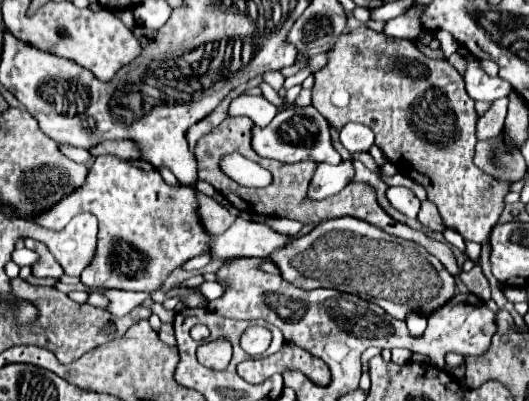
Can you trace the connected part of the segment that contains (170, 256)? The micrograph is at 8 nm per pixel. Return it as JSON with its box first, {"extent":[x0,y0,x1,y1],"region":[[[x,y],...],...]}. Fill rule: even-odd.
{"extent":[36,155,296,291],"region":[[[110,155],[96,157],[86,185],[38,217],[36,223],[60,231],[80,211],[94,213],[100,227],[96,257],[86,269],[86,281],[82,281],[88,287],[152,291],[172,269],[206,249],[220,261],[232,257],[268,257],[274,249],[282,249],[296,239],[294,235],[278,233],[268,225],[244,221],[242,217],[236,217],[226,233],[210,239],[198,223],[196,199],[190,187],[180,185],[172,189],[148,161],[120,161]]]}

